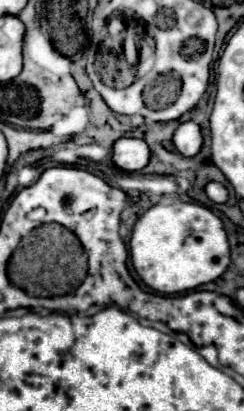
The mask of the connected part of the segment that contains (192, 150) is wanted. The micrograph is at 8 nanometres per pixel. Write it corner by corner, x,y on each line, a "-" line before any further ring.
186,121
182,123
176,133
174,133
174,145
176,149
186,155
186,157
192,157
200,151
202,147
202,133
200,133
200,125
194,123
194,121

